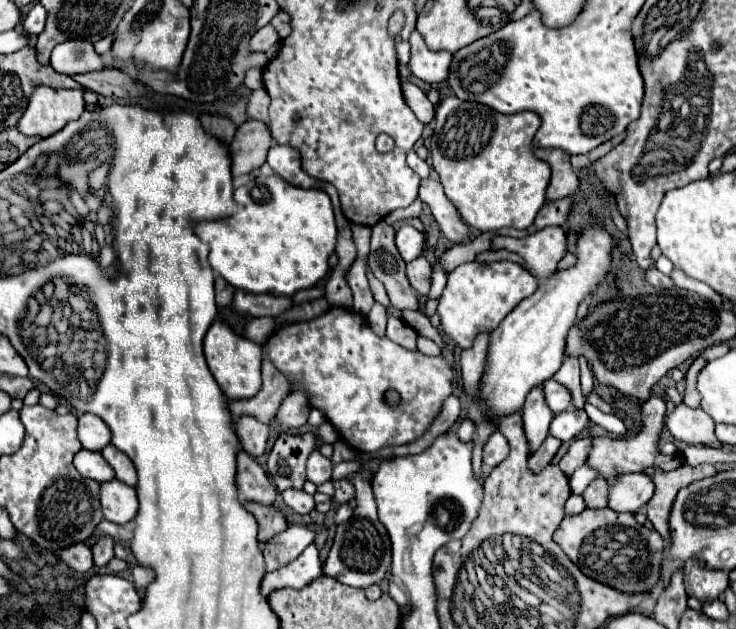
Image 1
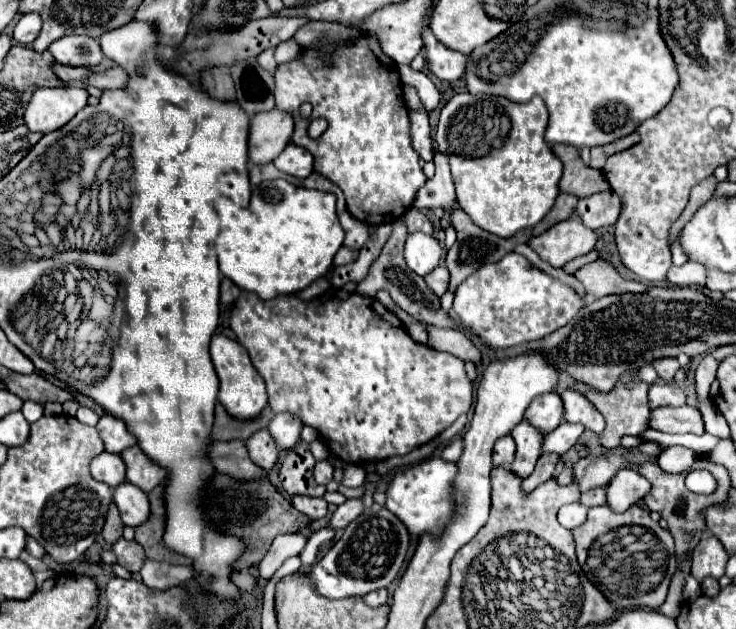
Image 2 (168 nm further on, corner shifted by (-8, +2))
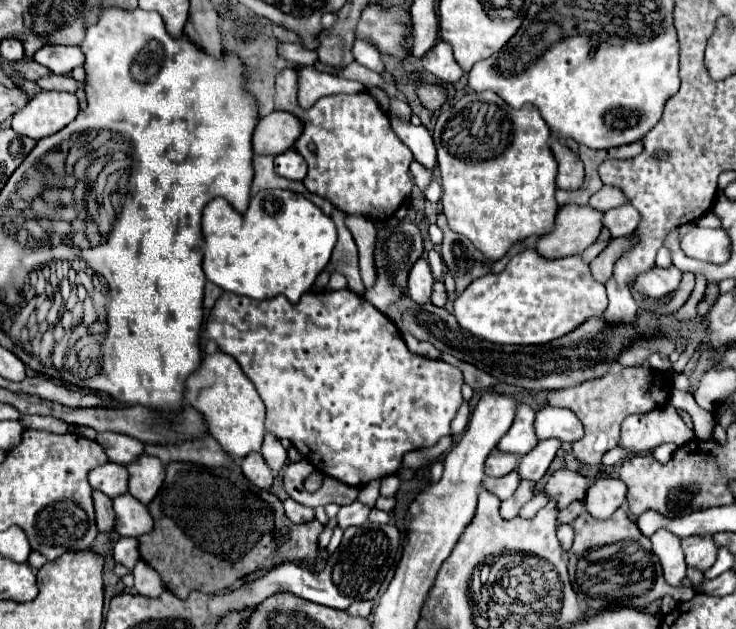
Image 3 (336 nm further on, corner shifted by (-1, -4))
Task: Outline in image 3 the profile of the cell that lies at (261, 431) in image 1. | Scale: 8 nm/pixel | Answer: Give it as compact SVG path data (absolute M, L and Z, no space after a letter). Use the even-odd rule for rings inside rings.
M258 451L248 453L242 461L240 461L240 469L242 473L258 487L262 489L270 489L272 481L274 481L274 473L272 469L266 465L266 461L262 459L262 455Z

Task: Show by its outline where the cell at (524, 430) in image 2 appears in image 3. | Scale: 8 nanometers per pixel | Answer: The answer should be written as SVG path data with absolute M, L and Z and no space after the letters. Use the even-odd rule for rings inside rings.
M514 469L504 477L484 477L482 487L498 495L500 499L508 499L518 489L518 483L520 483L520 475L518 475L518 469Z

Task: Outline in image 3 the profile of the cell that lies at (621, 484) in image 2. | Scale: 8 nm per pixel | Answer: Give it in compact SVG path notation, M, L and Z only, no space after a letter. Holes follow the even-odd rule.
M596 479L586 493L586 511L594 519L610 519L626 499L626 483L620 479Z

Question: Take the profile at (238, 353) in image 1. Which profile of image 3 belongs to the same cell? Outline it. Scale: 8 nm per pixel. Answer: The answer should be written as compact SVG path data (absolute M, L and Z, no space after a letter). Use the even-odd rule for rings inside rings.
M216 351L212 355L204 355L202 367L188 379L184 397L206 417L212 437L228 455L232 455L234 459L242 459L250 451L260 449L264 437L264 403L256 387L244 375L242 367L234 363L228 353Z

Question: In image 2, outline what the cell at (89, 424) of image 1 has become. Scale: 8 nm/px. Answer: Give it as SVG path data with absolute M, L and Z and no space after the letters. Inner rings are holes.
M103 415L97 423L97 431L105 441L105 451L109 453L121 453L123 449L137 445L135 437L129 435L125 423L113 415Z

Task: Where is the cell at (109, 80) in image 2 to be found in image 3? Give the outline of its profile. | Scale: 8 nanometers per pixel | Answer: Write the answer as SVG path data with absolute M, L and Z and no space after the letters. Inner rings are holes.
M48 75L48 79L38 81L42 89L54 89L54 91L70 91L76 93L78 89L84 89L84 83L76 81L72 75Z

